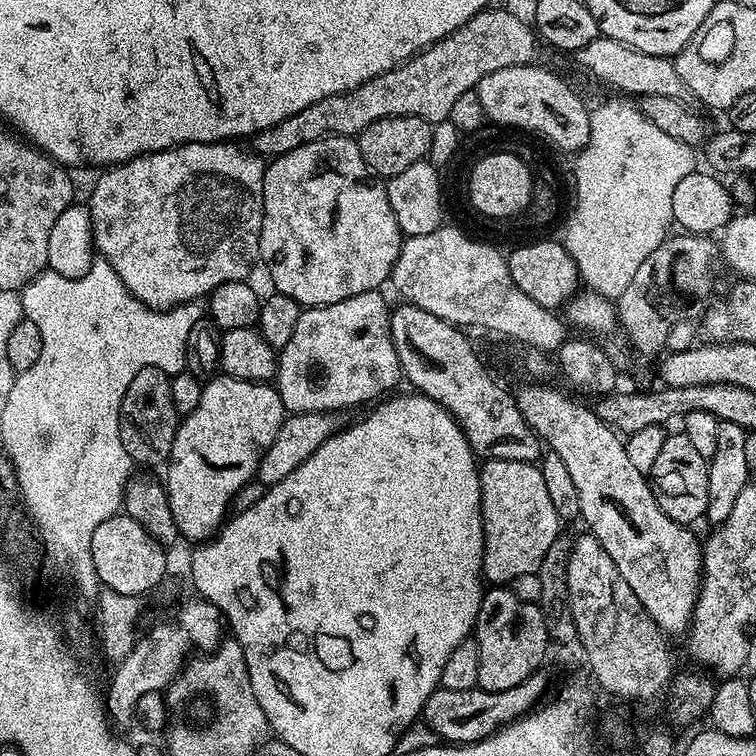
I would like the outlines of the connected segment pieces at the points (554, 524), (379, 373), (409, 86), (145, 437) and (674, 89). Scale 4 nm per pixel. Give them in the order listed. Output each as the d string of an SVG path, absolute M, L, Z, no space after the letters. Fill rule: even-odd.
M485 459L480 469L480 509L484 519L484 570L489 585L508 586L523 576L535 577L546 550L561 535L562 521L550 503L542 470L526 460Z
M383 291L363 292L354 294L354 298L346 298L342 302L333 304L323 304L320 308L304 308L298 318L298 326L294 326L294 338L286 342L284 348L279 349L276 361L276 374L274 377L274 387L276 393L282 398L285 413L295 414L298 412L330 412L339 413L339 408L352 408L355 404L364 404L367 400L376 402L385 394L391 393L396 383L401 383L402 373L398 362L398 350L394 350L394 338L390 334L390 304L384 301Z
M489 6L484 11L474 14L474 18L466 22L466 26L454 30L454 34L424 48L404 64L383 72L381 76L374 77L370 82L354 90L342 94L330 94L330 98L322 98L322 102L314 102L314 106L306 106L306 110L298 110L298 114L290 114L290 118L256 133L250 140L251 151L261 158L275 158L282 154L290 154L290 150L298 150L298 146L306 142L325 140L328 136L356 138L362 130L366 130L366 126L391 116L413 116L427 120L431 125L440 124L448 119L454 102L463 93L475 89L476 84L482 82L482 78L486 78L486 74L494 74L494 70L506 70L508 66L533 63L537 59L536 44L538 45L538 37L530 27L529 21L527 24L504 8Z
M143 368L134 374L134 382L126 386L126 394L120 407L120 437L126 454L130 454L133 465L163 465L174 446L178 413L174 398L170 394L172 385L169 373L161 368Z
M599 36L594 42L590 42L590 46L578 50L574 53L574 60L577 60L594 79L625 92L628 95L625 97L628 98L661 96L679 100L686 92L682 78L678 78L675 63L669 57L642 54L642 50L634 50L609 36Z

